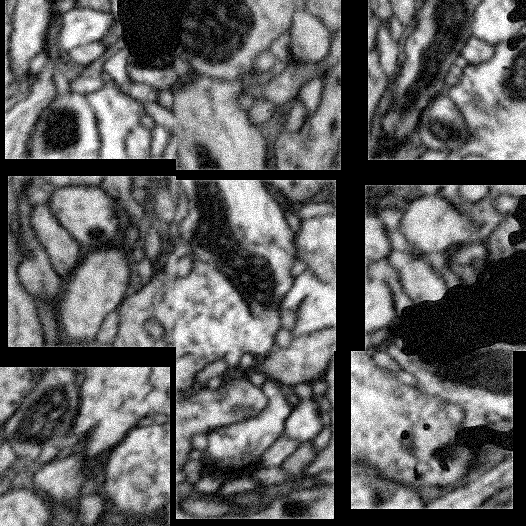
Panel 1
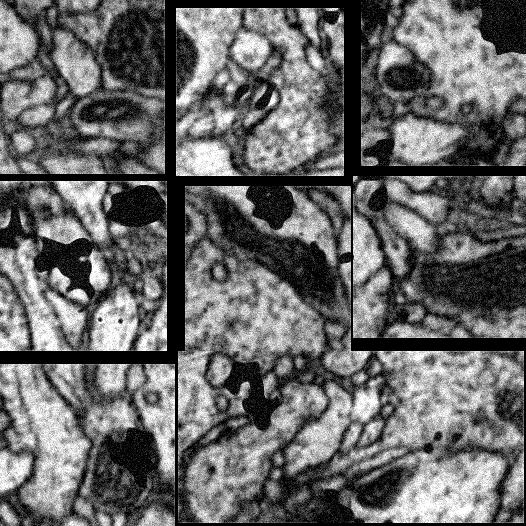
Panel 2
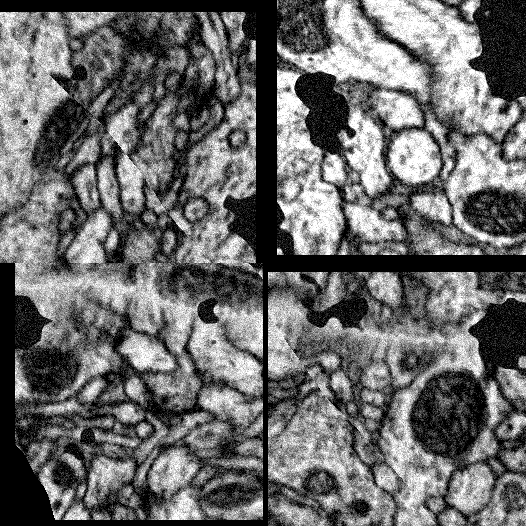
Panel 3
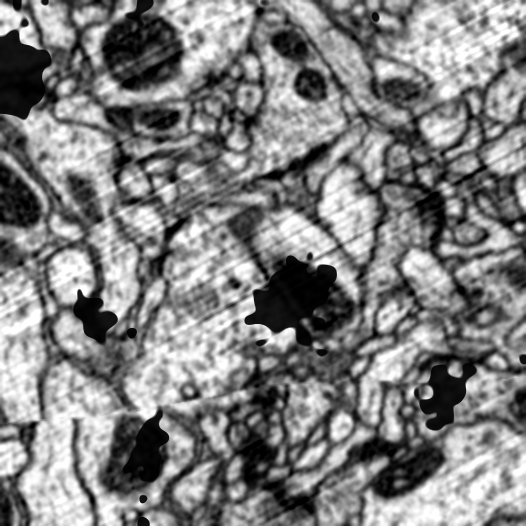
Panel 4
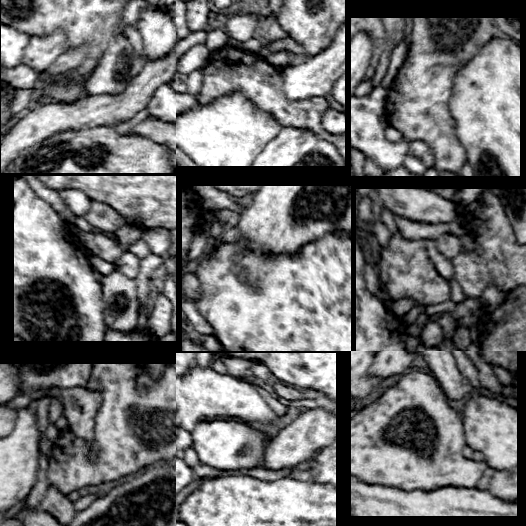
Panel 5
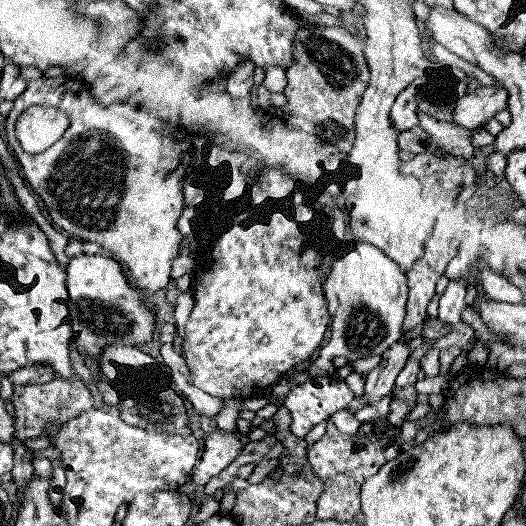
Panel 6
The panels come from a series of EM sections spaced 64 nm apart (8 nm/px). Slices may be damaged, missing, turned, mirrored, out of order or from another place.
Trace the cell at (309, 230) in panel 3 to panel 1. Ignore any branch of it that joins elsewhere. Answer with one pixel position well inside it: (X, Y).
(199, 324)

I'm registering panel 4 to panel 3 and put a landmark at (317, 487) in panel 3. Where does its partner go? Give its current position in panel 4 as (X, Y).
(313, 79)

